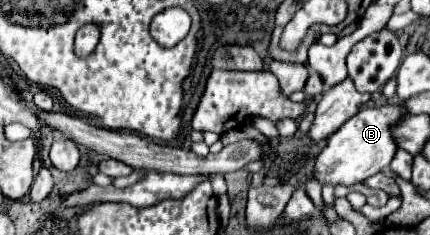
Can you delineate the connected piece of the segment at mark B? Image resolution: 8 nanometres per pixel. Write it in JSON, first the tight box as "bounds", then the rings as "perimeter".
{"bounds":[314,102,408,186],"perimeter":[[[404,102],[400,104],[384,104],[376,108],[362,108],[356,116],[352,116],[338,132],[334,132],[328,140],[324,150],[316,158],[316,170],[314,176],[324,184],[344,184],[352,186],[358,182],[364,182],[366,178],[378,174],[380,170],[386,170],[392,162],[392,158],[398,152],[396,136],[392,130],[396,124],[408,114],[408,108]]]}

